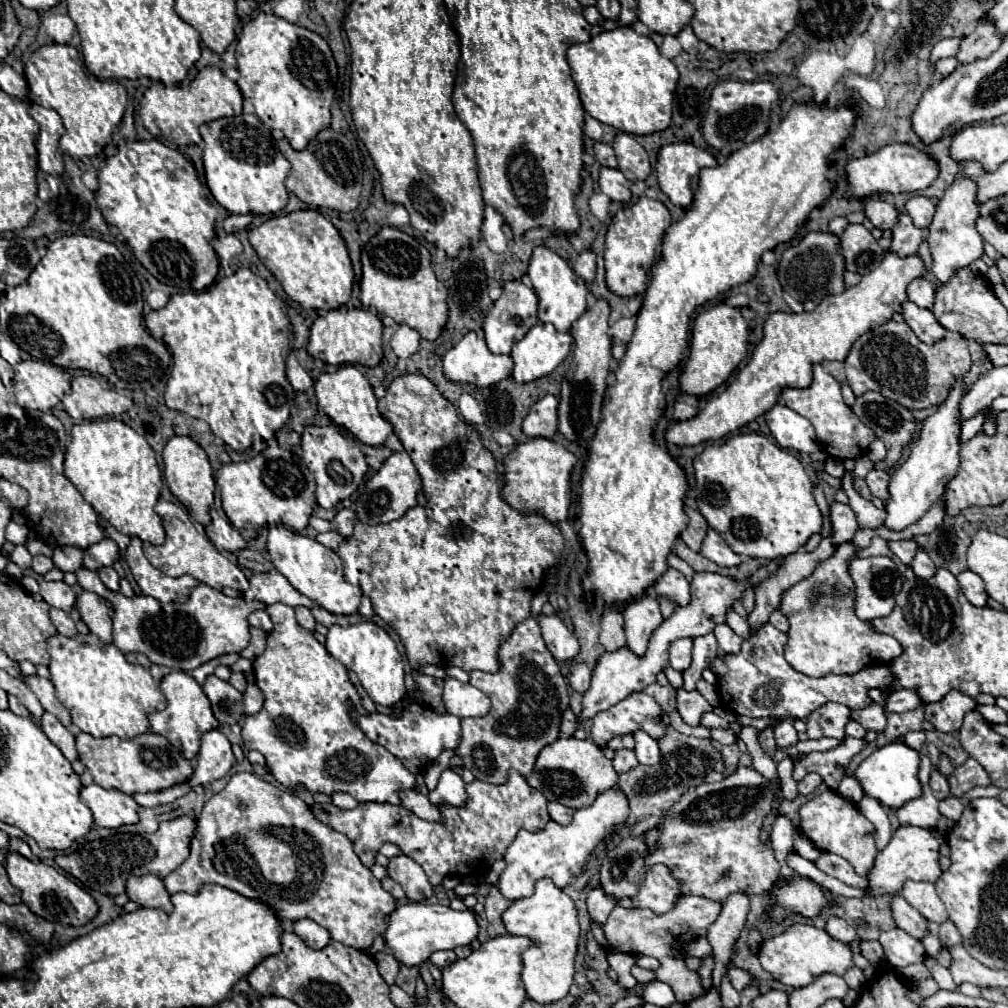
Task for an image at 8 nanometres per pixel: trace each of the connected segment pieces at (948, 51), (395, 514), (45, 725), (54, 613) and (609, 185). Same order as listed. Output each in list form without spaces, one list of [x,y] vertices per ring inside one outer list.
[[[942,39],[938,41],[932,51],[930,51],[930,65],[936,65],[938,59],[944,59],[944,57],[952,57],[956,53],[956,45],[960,45],[960,39]]]
[[[406,451],[392,453],[384,465],[364,483],[364,489],[356,501],[356,513],[362,523],[378,525],[378,523],[390,523],[394,519],[400,519],[408,509],[416,507],[418,493],[422,491],[422,481],[420,475],[410,461],[410,455]]]
[[[48,711],[42,713],[40,717],[40,727],[46,733],[46,737],[64,753],[64,757],[68,761],[74,761],[78,757],[76,753],[76,745],[74,745],[74,735]]]
[[[52,607],[52,609],[50,609],[50,619],[52,619],[52,623],[54,623],[54,627],[58,629],[60,635],[74,637],[74,635],[78,633],[78,631],[76,631],[76,623],[72,621],[72,617],[70,617],[66,611]]]
[[[602,167],[598,183],[600,183],[600,191],[606,193],[612,201],[630,203],[630,199],[632,199],[632,195],[630,195],[630,181],[618,169]]]

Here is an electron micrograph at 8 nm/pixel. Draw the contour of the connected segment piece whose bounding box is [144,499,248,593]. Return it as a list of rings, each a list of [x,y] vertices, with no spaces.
[[[158,499],[158,503],[154,505],[154,511],[162,517],[162,525],[164,525],[164,531],[166,531],[166,543],[162,547],[156,547],[156,545],[150,545],[150,543],[144,545],[144,555],[148,557],[148,561],[156,569],[160,569],[162,573],[166,573],[170,577],[180,577],[180,575],[188,573],[188,575],[196,577],[198,581],[202,581],[202,583],[206,583],[214,589],[232,587],[232,589],[238,589],[242,593],[248,589],[248,579],[244,577],[240,567],[236,563],[232,563],[230,559],[226,559],[210,543],[210,539],[206,535],[198,532],[184,505]]]

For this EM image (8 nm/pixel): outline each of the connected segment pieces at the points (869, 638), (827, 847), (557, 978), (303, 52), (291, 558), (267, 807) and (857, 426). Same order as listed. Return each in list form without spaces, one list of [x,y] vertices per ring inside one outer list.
[[[842,543],[830,559],[822,561],[810,577],[796,583],[782,597],[780,611],[790,621],[784,657],[796,671],[808,677],[856,673],[864,665],[884,665],[902,653],[900,643],[894,637],[872,631],[870,623],[860,621],[852,609],[854,585],[848,577],[848,561],[854,553],[856,547]]]
[[[824,791],[818,797],[810,799],[800,807],[800,833],[808,837],[816,849],[826,853],[836,853],[850,861],[854,871],[858,875],[866,875],[872,867],[872,861],[876,857],[876,839],[874,839],[874,825],[860,815],[856,803],[842,797],[836,791]]]
[[[540,879],[536,883],[536,891],[532,897],[518,899],[504,911],[502,923],[510,935],[522,935],[534,943],[522,953],[520,977],[526,995],[540,1005],[564,999],[572,985],[574,957],[580,937],[578,911],[572,899],[562,889],[558,889],[550,879]]]
[[[258,13],[256,19],[248,21],[236,45],[236,59],[240,79],[236,81],[244,99],[256,109],[256,115],[270,129],[280,129],[290,141],[292,149],[302,151],[310,139],[314,139],[322,129],[330,127],[330,105],[334,101],[334,81],[338,75],[336,61],[328,43],[314,31],[288,23],[272,13]]]
[[[284,525],[270,527],[266,549],[268,549],[270,561],[274,563],[274,567],[302,595],[310,597],[314,603],[318,603],[320,607],[324,607],[326,611],[330,611],[334,615],[352,615],[358,611],[362,591],[358,585],[352,585],[344,579],[342,561],[332,549],[320,545],[316,539],[310,539],[306,535],[292,531],[292,529],[286,529]]]
[[[234,773],[228,785],[204,805],[198,815],[190,857],[164,877],[170,895],[178,891],[194,895],[208,883],[266,903],[286,925],[298,919],[312,919],[328,929],[334,941],[356,949],[368,949],[372,941],[384,933],[384,913],[392,913],[396,907],[396,899],[384,891],[370,869],[360,863],[348,837],[316,819],[312,809],[298,795],[278,789],[254,773]]]
[[[818,363],[814,365],[812,385],[806,387],[806,389],[784,389],[782,395],[780,395],[780,401],[786,407],[790,407],[792,411],[796,411],[802,417],[806,417],[814,425],[820,449],[826,455],[830,455],[830,457],[836,457],[836,459],[858,459],[858,457],[862,457],[868,451],[870,443],[876,439],[876,433],[870,427],[866,427],[856,417],[856,413],[844,403],[838,381],[830,373],[826,373],[822,369],[822,365],[818,365]]]

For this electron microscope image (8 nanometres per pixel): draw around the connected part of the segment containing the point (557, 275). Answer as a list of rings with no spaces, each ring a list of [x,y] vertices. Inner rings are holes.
[[[538,245],[532,253],[528,275],[532,281],[532,287],[536,289],[536,295],[540,299],[538,303],[538,319],[542,323],[552,323],[558,331],[568,331],[576,317],[584,313],[588,307],[588,287],[582,277],[574,273],[574,269],[568,265],[566,259],[562,259],[558,253],[548,249],[546,245]]]

